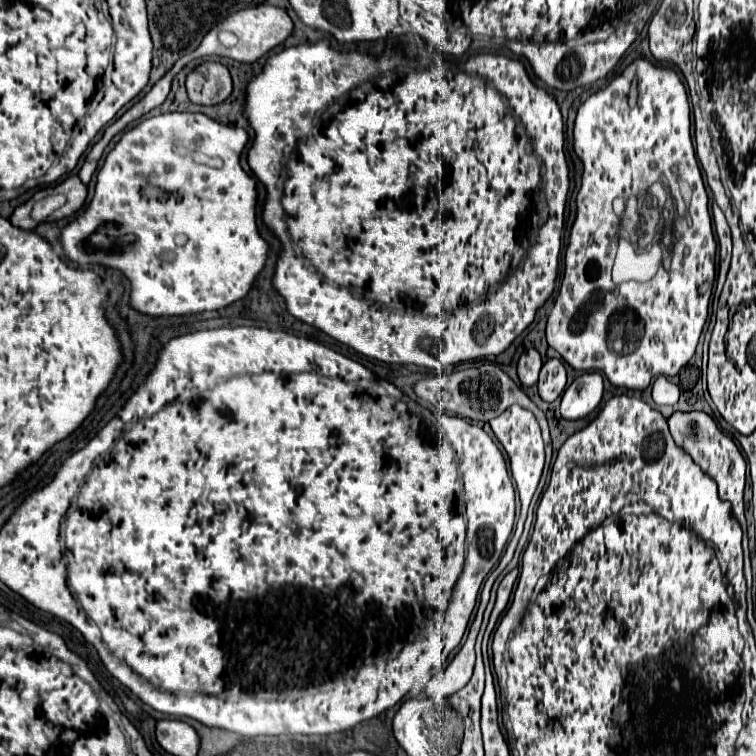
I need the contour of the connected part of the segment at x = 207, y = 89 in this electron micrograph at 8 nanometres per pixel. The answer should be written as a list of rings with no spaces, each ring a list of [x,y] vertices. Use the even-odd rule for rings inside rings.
[[[204,62],[186,76],[186,92],[194,104],[212,106],[224,102],[232,92],[232,78],[226,66]]]

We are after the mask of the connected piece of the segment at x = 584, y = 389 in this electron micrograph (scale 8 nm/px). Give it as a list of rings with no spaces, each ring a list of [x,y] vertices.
[[[588,372],[578,376],[562,394],[560,414],[566,420],[578,420],[588,416],[602,400],[604,380],[598,372]]]

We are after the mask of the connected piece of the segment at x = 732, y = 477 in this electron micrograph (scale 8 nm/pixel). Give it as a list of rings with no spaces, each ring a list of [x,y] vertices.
[[[674,412],[668,418],[670,424],[670,432],[672,438],[678,446],[682,446],[692,460],[708,474],[716,480],[718,484],[718,494],[722,500],[728,500],[732,504],[734,516],[740,522],[742,528],[746,528],[746,518],[744,518],[744,502],[742,502],[742,494],[744,494],[746,484],[747,462],[736,446],[735,441],[728,434],[723,433],[722,429],[716,426],[716,422],[706,414],[706,412]]]

